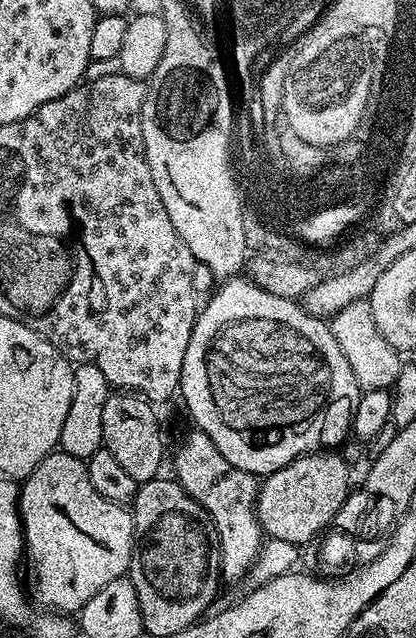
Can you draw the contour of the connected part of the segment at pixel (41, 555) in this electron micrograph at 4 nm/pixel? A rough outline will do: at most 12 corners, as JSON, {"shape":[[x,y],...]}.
{"shape":[[82,458],[20,482],[42,610],[80,614],[128,574],[132,512]]}

